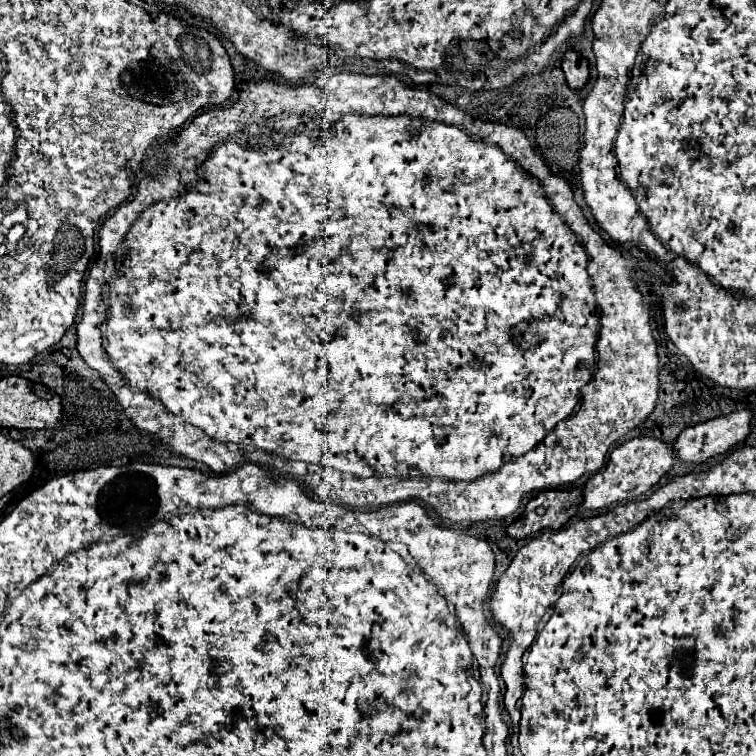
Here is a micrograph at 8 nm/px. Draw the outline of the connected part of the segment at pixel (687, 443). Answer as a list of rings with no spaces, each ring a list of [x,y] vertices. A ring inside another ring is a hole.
[[[735,411],[727,417],[717,417],[707,423],[687,427],[673,443],[677,459],[701,465],[707,459],[729,451],[749,435],[751,419],[751,411]]]

